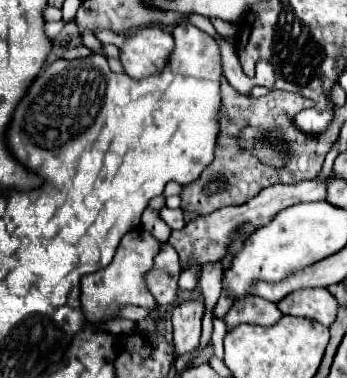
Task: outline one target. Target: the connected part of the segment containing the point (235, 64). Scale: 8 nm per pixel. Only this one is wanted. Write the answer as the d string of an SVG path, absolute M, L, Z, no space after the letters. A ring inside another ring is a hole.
M215 36L215 42L219 44L219 50L221 50L221 64L223 64L223 74L225 74L225 78L229 80L229 84L231 84L237 92L241 92L241 94L247 96L249 90L251 90L251 86L255 86L255 82L243 74L233 44L225 42L221 36Z

